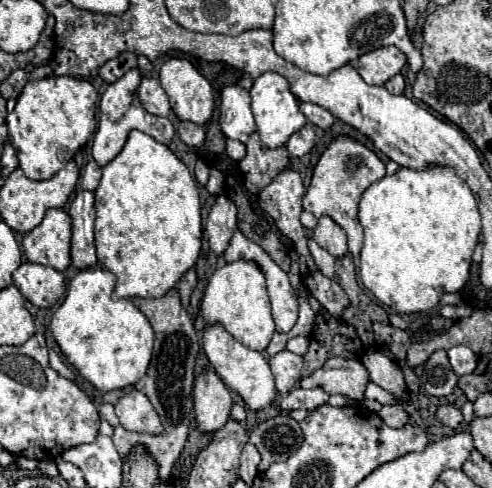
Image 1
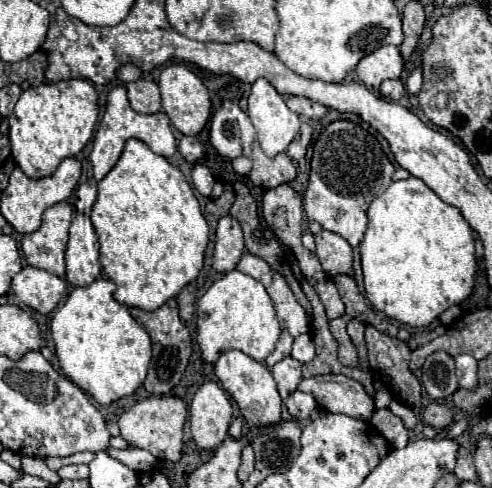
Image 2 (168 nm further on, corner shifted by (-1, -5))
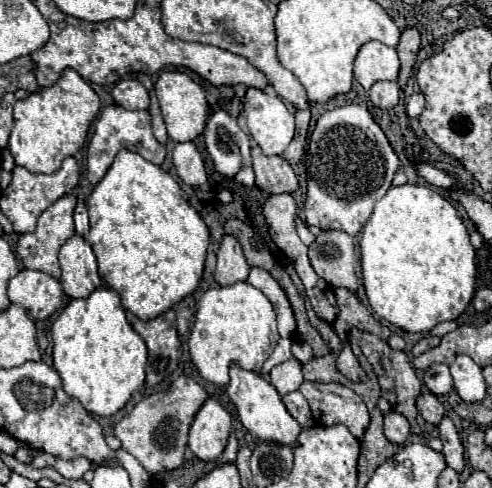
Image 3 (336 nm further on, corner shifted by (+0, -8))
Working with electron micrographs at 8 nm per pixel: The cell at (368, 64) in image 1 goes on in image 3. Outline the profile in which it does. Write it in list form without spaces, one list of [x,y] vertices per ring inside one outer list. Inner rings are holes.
[[[368,42],[360,48],[354,62],[354,78],[370,90],[372,84],[380,80],[396,80],[400,70],[400,58],[396,48],[390,48],[382,42]]]

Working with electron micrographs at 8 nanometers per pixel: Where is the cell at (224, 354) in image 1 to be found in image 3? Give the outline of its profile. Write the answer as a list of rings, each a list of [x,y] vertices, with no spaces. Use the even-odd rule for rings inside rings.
[[[232,364],[226,394],[236,404],[238,418],[252,436],[256,436],[260,440],[274,440],[278,444],[288,444],[288,446],[296,444],[302,426],[288,414],[280,394],[276,392],[276,388],[268,380],[262,378],[262,374],[242,370],[238,364]]]

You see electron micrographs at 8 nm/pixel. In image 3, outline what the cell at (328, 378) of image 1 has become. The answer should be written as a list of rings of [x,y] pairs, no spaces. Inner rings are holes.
[[[304,382],[300,386],[300,392],[310,402],[310,410],[316,424],[344,424],[356,438],[362,438],[364,430],[368,428],[370,414],[366,410],[366,404],[354,390],[336,382]]]

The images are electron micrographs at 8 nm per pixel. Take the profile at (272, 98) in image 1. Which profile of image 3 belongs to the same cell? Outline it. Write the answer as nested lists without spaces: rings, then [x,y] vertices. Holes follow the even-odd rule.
[[[248,88],[244,96],[244,114],[250,136],[266,156],[282,154],[294,138],[294,114],[288,112],[276,94]]]

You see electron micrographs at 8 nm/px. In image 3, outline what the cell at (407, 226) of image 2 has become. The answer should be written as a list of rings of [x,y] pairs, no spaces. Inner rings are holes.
[[[404,184],[404,186],[392,186],[386,196],[382,200],[376,202],[374,206],[374,212],[370,216],[370,220],[366,222],[364,226],[364,232],[362,232],[362,240],[360,240],[360,256],[362,274],[364,274],[364,288],[366,288],[366,296],[368,296],[368,302],[372,306],[372,310],[382,316],[384,320],[388,320],[390,324],[402,328],[402,330],[408,330],[408,332],[430,332],[436,324],[444,322],[444,320],[454,320],[458,318],[466,306],[470,304],[472,296],[474,296],[474,290],[476,290],[476,252],[470,244],[470,238],[468,238],[468,232],[466,232],[466,226],[458,214],[458,210],[434,188],[430,186],[420,186],[420,184]]]

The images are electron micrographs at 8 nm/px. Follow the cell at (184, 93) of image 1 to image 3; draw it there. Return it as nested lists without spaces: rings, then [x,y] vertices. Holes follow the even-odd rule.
[[[166,70],[158,76],[156,84],[156,96],[160,102],[160,110],[168,128],[168,136],[174,142],[188,142],[188,140],[196,140],[208,120],[208,102],[206,102],[206,94],[204,88],[200,84],[196,84],[188,74],[178,72],[178,70]]]

